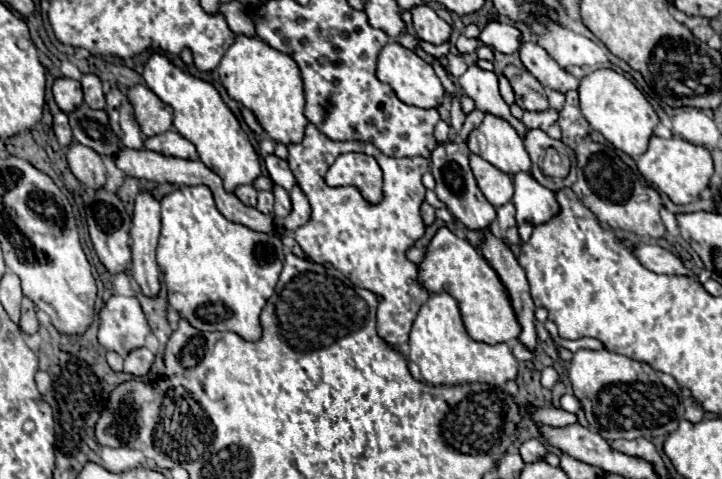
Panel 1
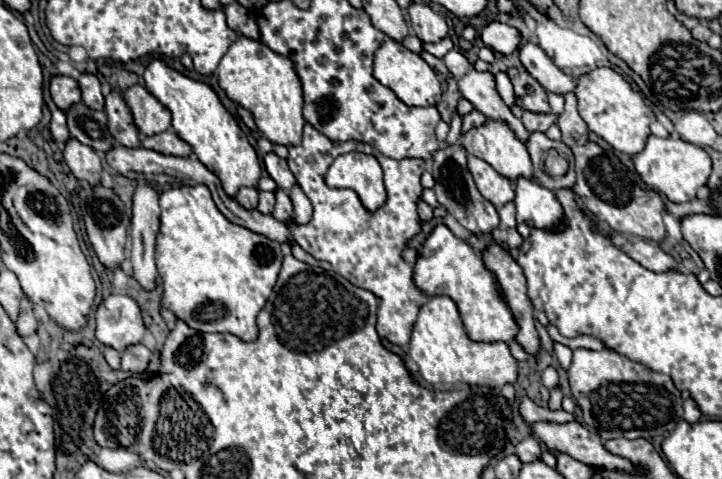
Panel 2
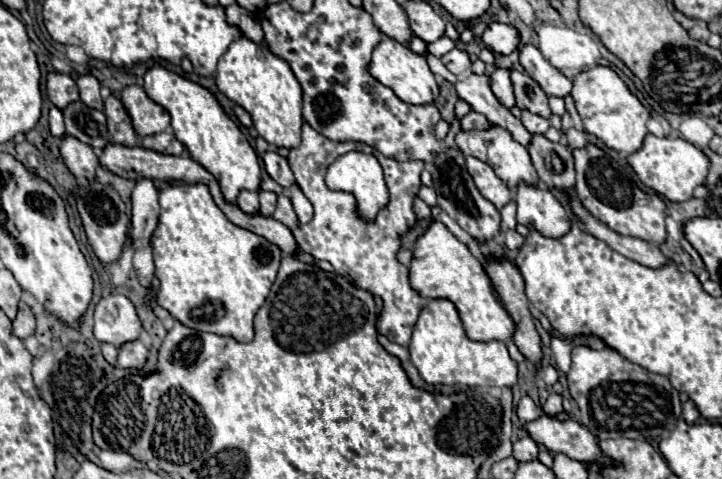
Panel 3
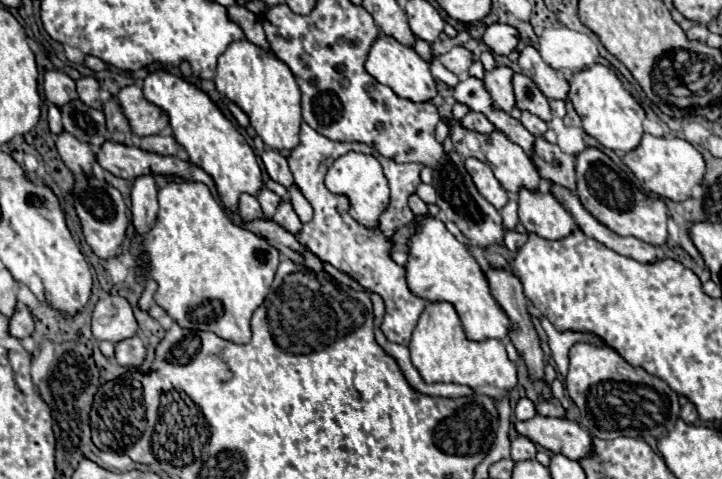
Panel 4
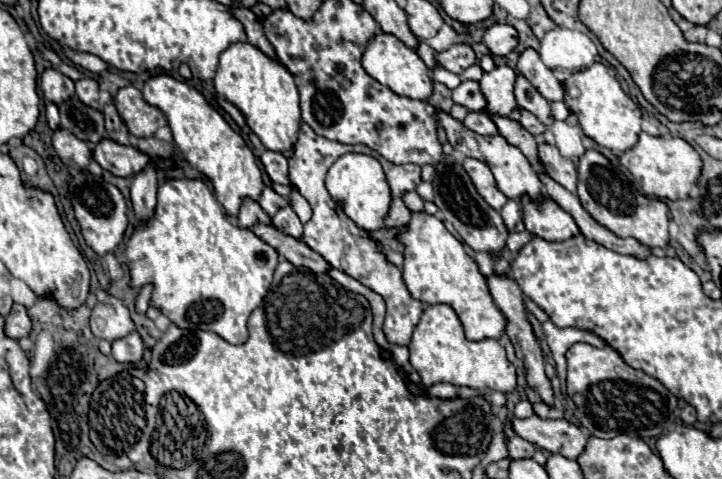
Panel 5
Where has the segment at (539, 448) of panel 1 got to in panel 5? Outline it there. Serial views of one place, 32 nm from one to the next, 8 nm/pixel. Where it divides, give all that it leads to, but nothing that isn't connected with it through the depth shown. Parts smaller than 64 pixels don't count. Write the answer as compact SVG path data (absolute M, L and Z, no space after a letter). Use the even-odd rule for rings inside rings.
M518 436L508 440L506 446L508 446L508 456L512 456L514 460L516 458L532 458L532 454L534 454L534 446L528 444L526 440L518 438Z

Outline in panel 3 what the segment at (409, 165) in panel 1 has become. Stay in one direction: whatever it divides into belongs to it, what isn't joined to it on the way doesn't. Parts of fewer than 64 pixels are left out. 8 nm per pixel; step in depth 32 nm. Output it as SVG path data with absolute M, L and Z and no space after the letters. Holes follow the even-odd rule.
M306 122L302 124L302 142L298 148L290 150L288 156L290 170L294 172L296 184L304 192L304 196L314 206L314 218L308 224L302 224L294 230L294 238L300 248L312 254L316 260L326 260L334 266L334 270L354 282L358 288L364 288L382 298L384 308L378 320L378 330L396 344L408 346L414 324L418 320L420 310L426 306L426 298L420 298L418 292L410 288L408 268L396 260L396 252L400 246L400 234L416 224L416 214L412 210L412 200L420 190L420 172L424 164L420 162L396 162L392 158L380 156L380 152L372 150L368 144L360 142L334 142L310 128ZM358 150L366 154L374 154L384 168L384 178L390 190L390 202L380 210L372 224L366 224L356 216L356 202L346 192L332 192L324 184L324 174L328 166L342 154Z

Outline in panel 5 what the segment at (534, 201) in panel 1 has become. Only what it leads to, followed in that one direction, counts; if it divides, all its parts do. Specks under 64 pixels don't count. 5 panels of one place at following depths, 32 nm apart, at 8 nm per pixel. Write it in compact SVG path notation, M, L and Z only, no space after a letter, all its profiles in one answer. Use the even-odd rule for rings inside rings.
M524 198L522 220L526 224L526 230L548 242L564 242L578 236L580 232L572 216L568 216L568 212L564 212L558 204L552 204L548 198L542 204L534 204Z

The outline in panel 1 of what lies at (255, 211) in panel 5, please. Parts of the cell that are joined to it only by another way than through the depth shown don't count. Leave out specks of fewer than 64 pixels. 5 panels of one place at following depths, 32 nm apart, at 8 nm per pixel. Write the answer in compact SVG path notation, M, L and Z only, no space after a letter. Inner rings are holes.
M240 186L236 188L236 198L246 206L256 206L256 188L254 186Z

